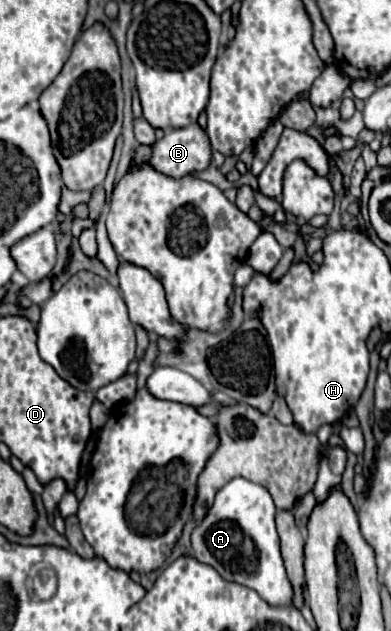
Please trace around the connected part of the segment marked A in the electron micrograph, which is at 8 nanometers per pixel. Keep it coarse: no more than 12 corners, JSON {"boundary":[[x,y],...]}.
{"boundary":[[236,477],[192,531],[194,559],[292,605],[270,493]]}

